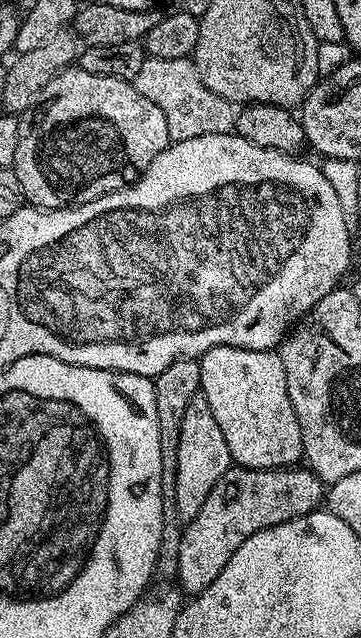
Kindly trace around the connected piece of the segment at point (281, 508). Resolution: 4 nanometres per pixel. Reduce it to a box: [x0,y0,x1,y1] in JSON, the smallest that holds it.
[177,466,324,596]

